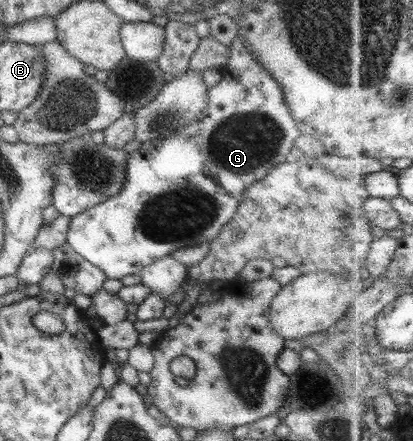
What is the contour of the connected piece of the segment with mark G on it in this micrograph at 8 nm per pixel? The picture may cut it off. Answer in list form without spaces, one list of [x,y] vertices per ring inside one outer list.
[[[236,36],[234,43],[230,45],[229,49],[230,55],[227,63],[224,65],[225,69],[222,73],[221,81],[216,83],[214,87],[209,87],[207,92],[209,101],[204,111],[200,112],[200,116],[196,116],[196,120],[192,120],[190,124],[178,130],[178,133],[174,136],[161,140],[142,142],[140,148],[128,156],[128,162],[126,162],[126,182],[124,182],[120,193],[108,198],[108,200],[101,204],[88,208],[71,217],[67,243],[74,251],[84,257],[85,260],[98,266],[108,278],[121,280],[125,275],[138,274],[142,268],[154,263],[156,260],[162,259],[164,256],[168,256],[177,249],[196,246],[205,242],[210,243],[214,239],[217,239],[224,225],[236,215],[238,204],[242,201],[242,196],[244,195],[244,190],[249,185],[252,185],[252,183],[264,179],[272,167],[291,158],[290,151],[294,147],[296,138],[300,135],[300,129],[298,129],[298,124],[292,117],[290,108],[286,104],[281,86],[262,64],[258,64],[256,56],[252,55],[252,50],[248,48],[248,44],[244,44],[244,40],[240,36]]]

